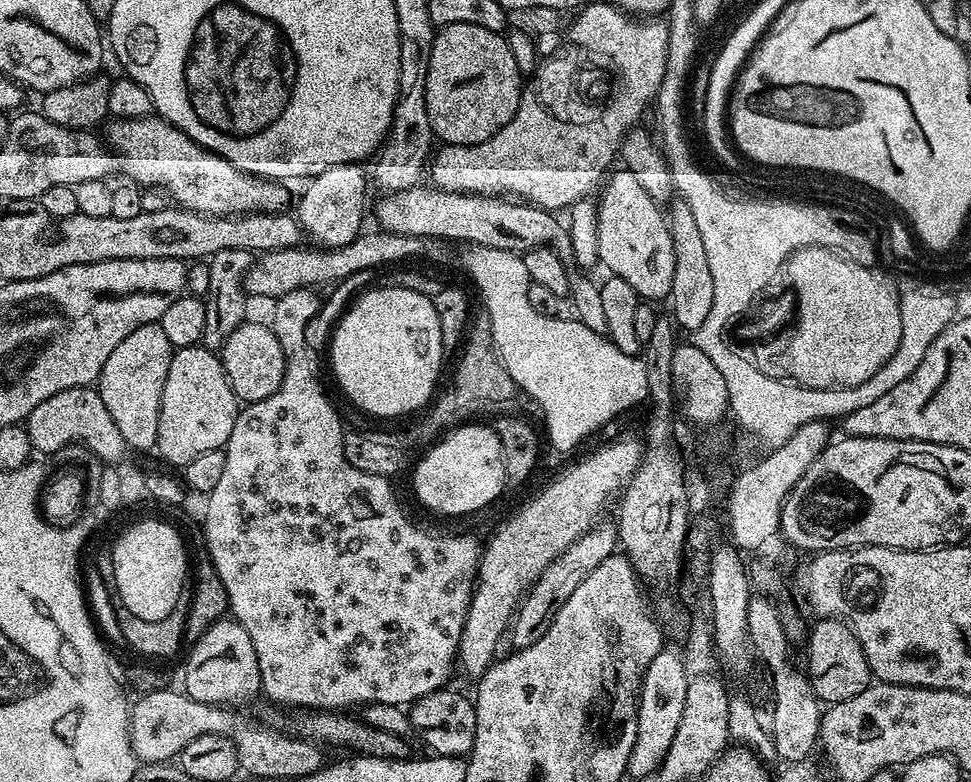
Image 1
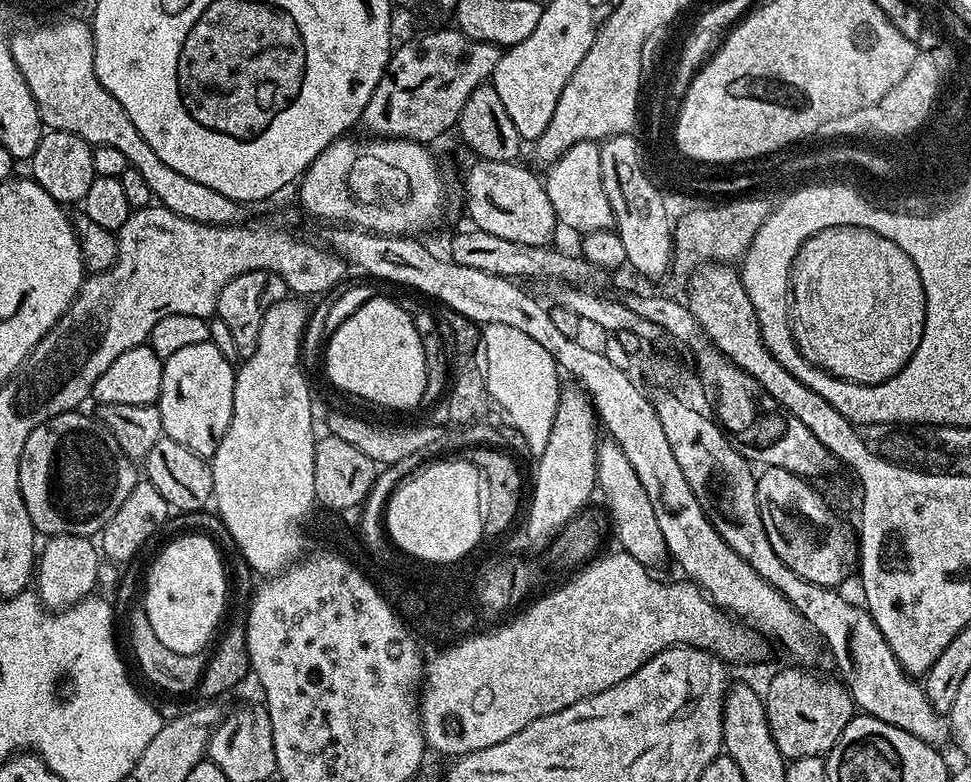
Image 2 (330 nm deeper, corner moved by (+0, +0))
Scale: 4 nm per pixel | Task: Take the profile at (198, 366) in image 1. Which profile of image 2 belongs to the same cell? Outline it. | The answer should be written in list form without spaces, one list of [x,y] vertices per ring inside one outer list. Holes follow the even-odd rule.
[[[215,342],[185,346],[178,354],[167,356],[158,401],[164,435],[174,442],[182,442],[182,446],[194,450],[194,454],[210,458],[230,426],[235,381],[234,364],[224,357],[223,350]]]

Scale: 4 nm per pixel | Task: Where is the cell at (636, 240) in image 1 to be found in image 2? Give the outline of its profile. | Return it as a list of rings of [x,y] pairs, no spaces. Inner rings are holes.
[[[597,141],[578,142],[570,146],[570,150],[562,153],[557,160],[547,169],[548,176],[543,177],[546,186],[546,194],[550,194],[550,206],[554,206],[554,214],[561,225],[573,228],[577,234],[586,232],[597,232],[612,228],[615,222],[614,212],[611,210],[610,201],[603,189],[602,163],[600,155],[600,144]]]

